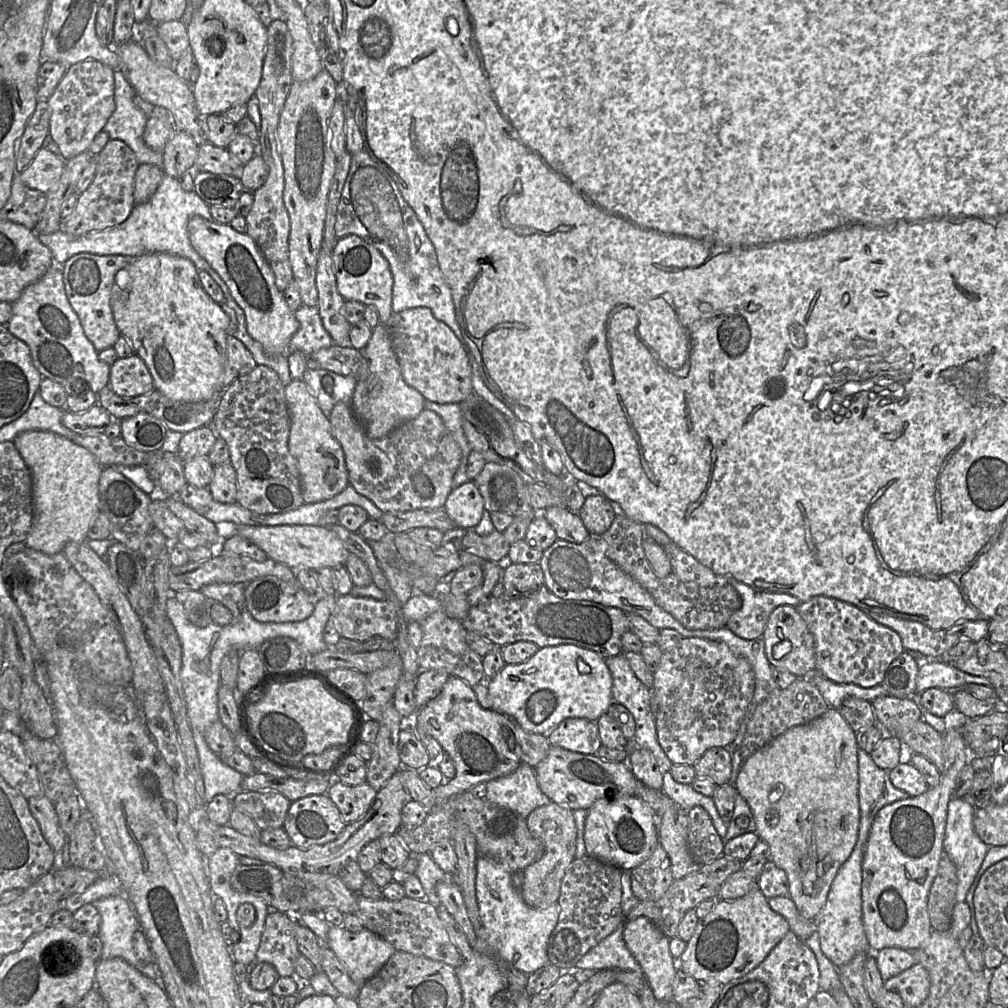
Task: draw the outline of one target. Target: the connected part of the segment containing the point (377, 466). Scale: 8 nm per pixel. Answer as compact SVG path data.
M338 402L329 421L335 439L341 445L349 484L372 501L383 513L405 512L423 508L444 508L452 490L452 480L461 460L461 449L438 414L425 409L412 420L403 422L380 439L370 439L355 418L350 404Z

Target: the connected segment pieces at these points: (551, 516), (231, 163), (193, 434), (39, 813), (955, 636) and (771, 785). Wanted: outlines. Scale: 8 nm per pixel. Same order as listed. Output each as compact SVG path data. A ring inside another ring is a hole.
M551 505L542 512L542 515L555 530L559 539L581 543L590 536L579 514L565 507Z
M205 141L199 144L194 172L238 175L242 164L237 162L227 148L221 148Z
M204 426L184 433L177 456L184 463L194 457L208 456L218 436L211 426Z
M44 794L29 798L27 801L44 839L57 854L60 853L68 837L60 827L54 804Z
M865 612L877 623L893 629L900 636L904 649L923 659L943 658L958 641L970 639L976 643L988 635L989 621L987 620L963 621L947 629L934 630L921 622L903 619L886 612Z
M828 708L822 715L814 720L791 727L787 731L775 737L762 748L752 753L743 763L738 774L734 787L748 803L755 820L755 833L760 839L765 841L769 846L769 859L775 865L781 868L787 876L789 884L788 896L795 903L798 911L807 919L815 920L823 908L830 886L834 880L837 871L851 854L858 836L859 826L859 802L858 802L858 744L856 742L855 732L842 717L839 710Z

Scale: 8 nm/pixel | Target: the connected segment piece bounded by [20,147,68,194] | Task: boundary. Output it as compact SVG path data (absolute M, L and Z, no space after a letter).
M42 147L32 162L20 172L21 181L25 186L46 194L60 179L65 161L68 160Z

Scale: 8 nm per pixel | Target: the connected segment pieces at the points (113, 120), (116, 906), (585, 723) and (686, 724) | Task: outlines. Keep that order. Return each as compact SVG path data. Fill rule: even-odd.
M114 70L115 110L103 129L110 139L126 143L139 164L151 164L163 169L163 152L150 149L143 140L147 117L134 104L136 92L123 72Z
M123 893L104 897L93 904L101 916L97 936L102 942L100 959L122 958L148 978L159 981L153 962L139 960L134 952L133 935L140 929L134 909Z
M571 717L551 729L547 738L551 746L583 754L596 754L602 746L596 721Z
M698 637L683 638L675 647L664 651L653 678L651 705L657 740L666 756L675 765L693 765L710 748L730 744L737 735L755 688L754 673L745 658L735 653L723 641Z

